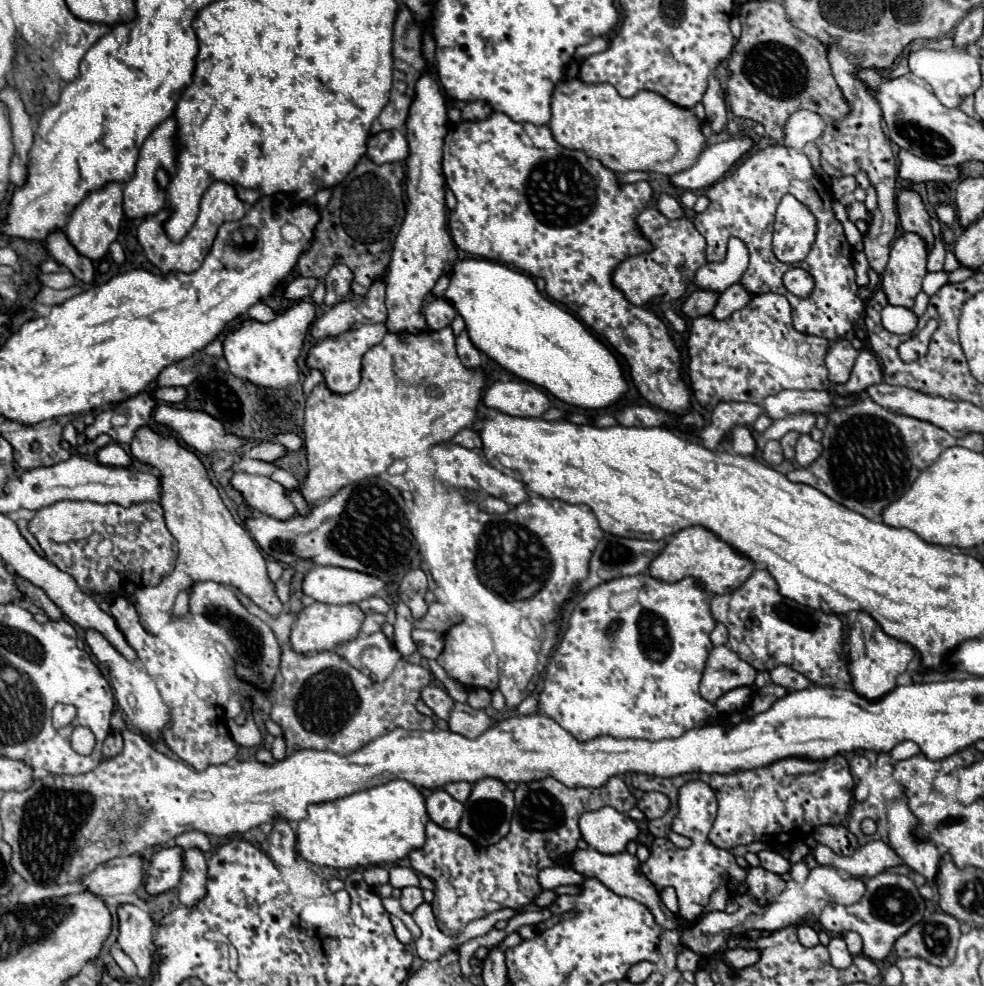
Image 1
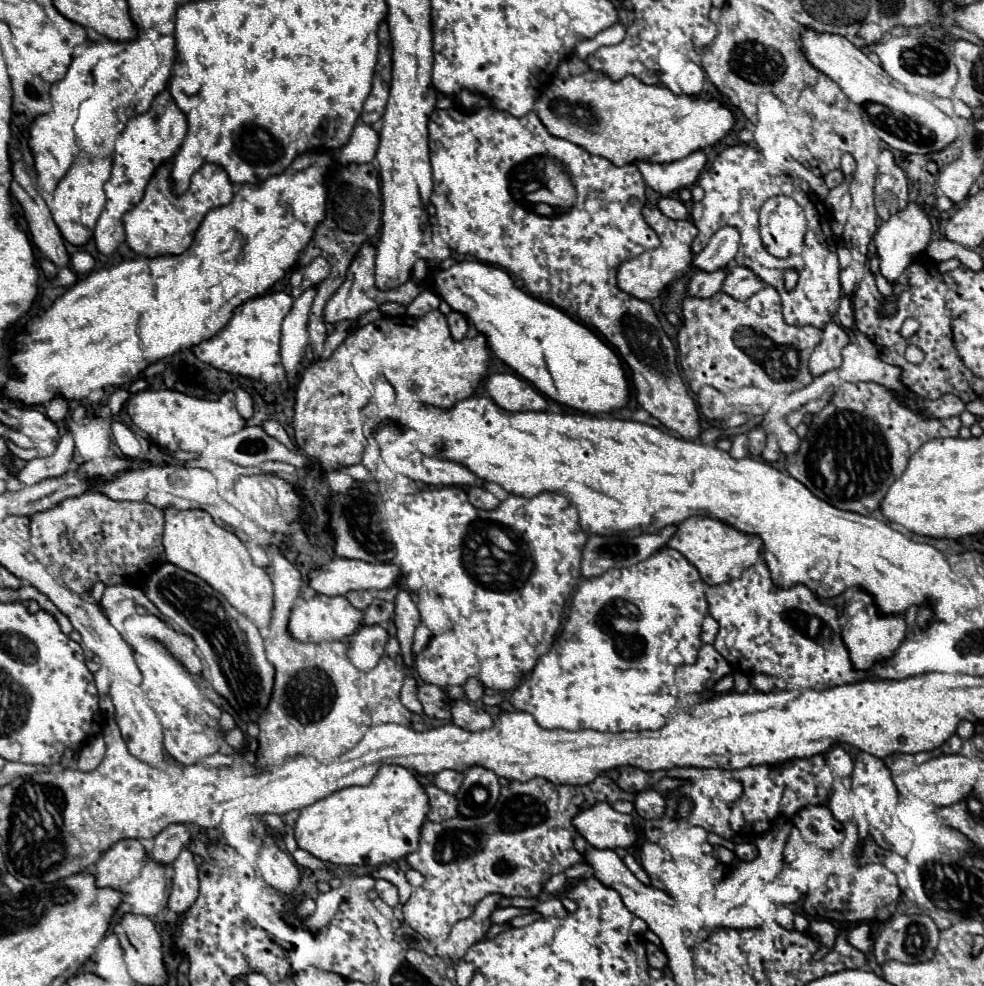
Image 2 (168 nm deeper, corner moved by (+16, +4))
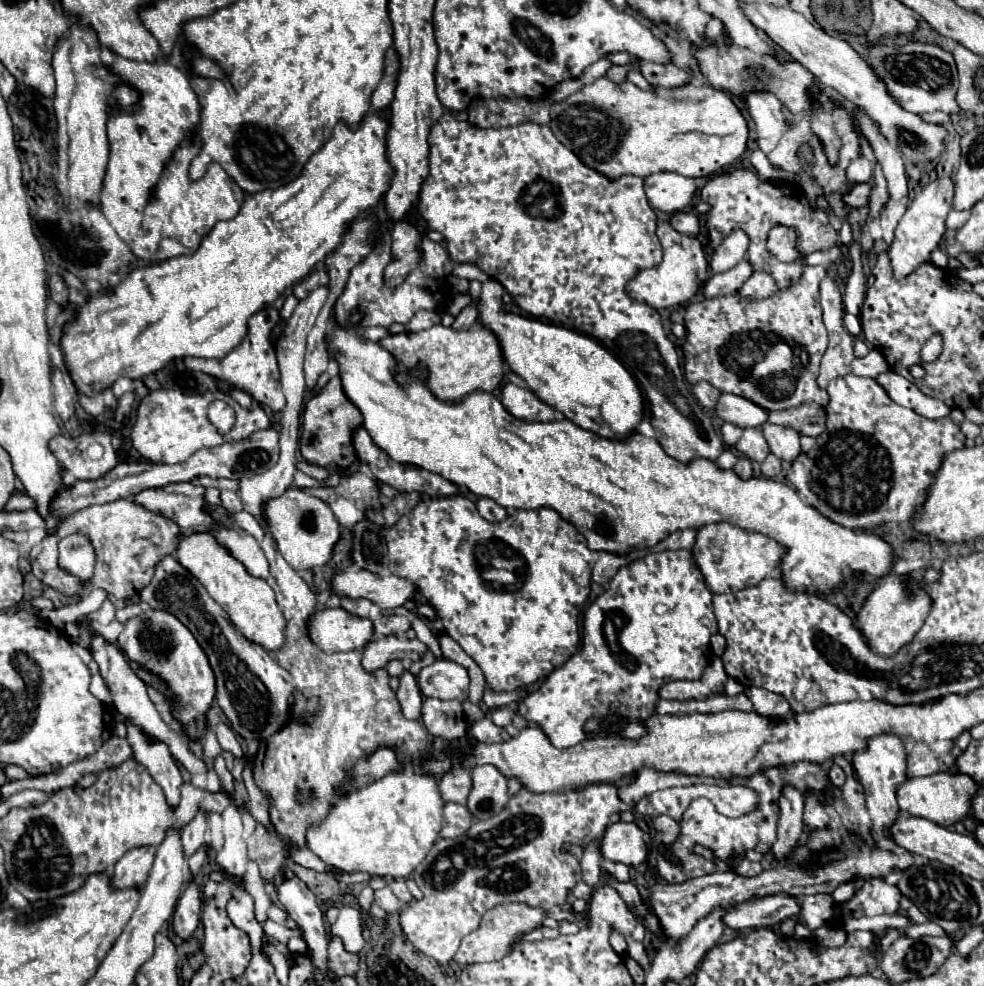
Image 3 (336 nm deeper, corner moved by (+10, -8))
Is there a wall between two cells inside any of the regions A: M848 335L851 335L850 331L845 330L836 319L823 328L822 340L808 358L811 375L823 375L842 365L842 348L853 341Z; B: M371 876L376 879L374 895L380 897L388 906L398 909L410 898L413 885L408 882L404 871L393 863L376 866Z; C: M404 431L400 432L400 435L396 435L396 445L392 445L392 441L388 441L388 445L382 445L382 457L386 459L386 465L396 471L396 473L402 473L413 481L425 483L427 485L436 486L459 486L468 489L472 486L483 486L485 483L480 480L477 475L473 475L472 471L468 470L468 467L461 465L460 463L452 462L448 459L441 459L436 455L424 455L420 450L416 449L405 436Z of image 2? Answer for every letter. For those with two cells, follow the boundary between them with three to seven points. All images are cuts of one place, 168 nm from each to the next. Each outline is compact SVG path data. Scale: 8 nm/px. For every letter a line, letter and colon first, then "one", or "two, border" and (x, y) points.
A: one
B: two, border (376, 880), (383, 878), (391, 882), (397, 889), (398, 902), (400, 904)
C: one

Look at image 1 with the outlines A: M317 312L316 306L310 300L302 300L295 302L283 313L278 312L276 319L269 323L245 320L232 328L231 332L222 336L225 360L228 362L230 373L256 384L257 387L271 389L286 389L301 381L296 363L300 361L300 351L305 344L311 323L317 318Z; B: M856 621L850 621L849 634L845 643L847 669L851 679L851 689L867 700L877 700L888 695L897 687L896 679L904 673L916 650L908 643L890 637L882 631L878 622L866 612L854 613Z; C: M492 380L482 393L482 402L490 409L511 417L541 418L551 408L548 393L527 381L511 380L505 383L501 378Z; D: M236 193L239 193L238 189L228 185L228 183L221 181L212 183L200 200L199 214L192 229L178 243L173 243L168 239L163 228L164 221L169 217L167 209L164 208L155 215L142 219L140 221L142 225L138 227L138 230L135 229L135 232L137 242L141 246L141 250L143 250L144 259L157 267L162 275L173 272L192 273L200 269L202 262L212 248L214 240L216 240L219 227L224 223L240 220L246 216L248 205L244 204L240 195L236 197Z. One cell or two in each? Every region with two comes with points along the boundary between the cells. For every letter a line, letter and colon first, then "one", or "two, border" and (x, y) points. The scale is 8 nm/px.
A: one
B: one
C: one
D: one

